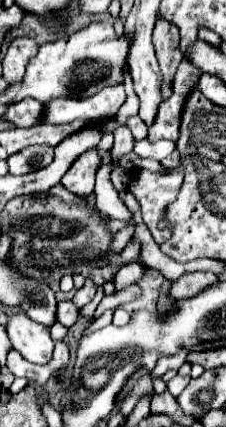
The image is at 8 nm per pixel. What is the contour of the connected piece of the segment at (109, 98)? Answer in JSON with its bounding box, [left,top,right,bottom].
[43,83,125,125]

